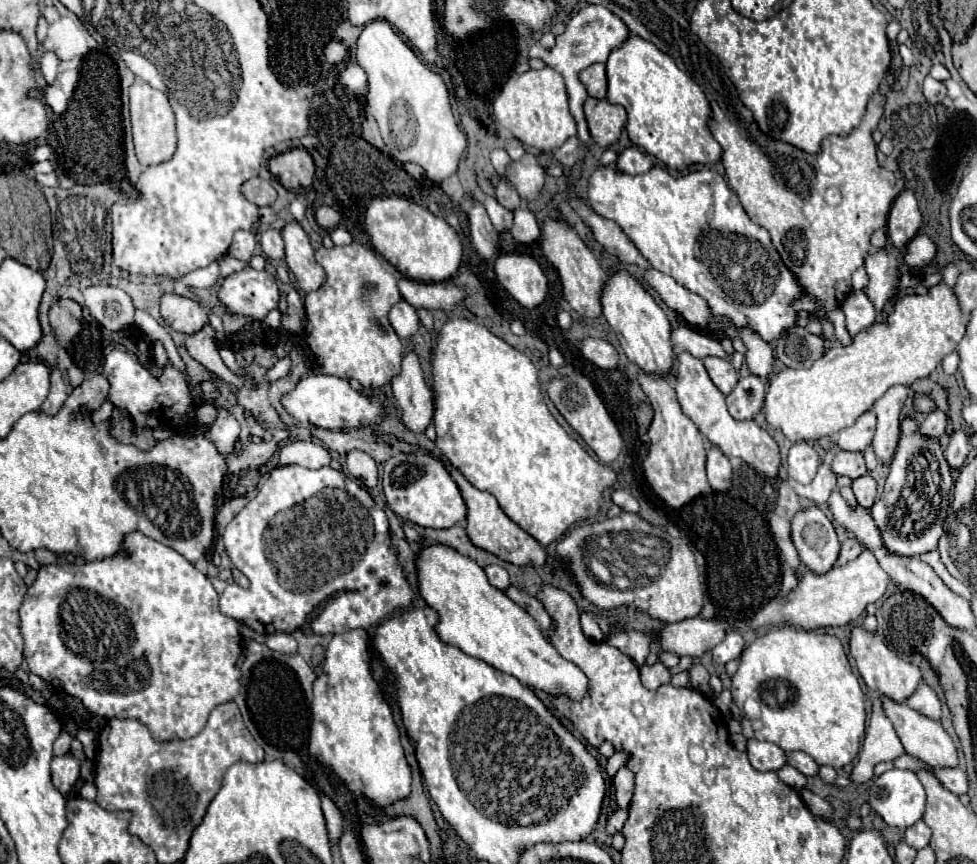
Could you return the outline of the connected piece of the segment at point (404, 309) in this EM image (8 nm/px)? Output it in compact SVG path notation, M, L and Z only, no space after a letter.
M399 300L391 310L389 310L389 322L393 330L397 332L399 338L409 338L417 332L419 328L419 316L417 310L407 304L405 300Z

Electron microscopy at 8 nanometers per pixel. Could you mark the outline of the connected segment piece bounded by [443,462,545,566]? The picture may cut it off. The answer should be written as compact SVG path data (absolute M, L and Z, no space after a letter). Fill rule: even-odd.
M443 462L447 472L451 474L451 478L457 482L459 490L463 492L463 500L467 504L467 536L469 540L473 542L473 546L481 548L481 550L487 550L491 554L495 554L497 558L505 560L505 562L511 562L515 566L525 566L525 564L531 564L531 566L543 566L545 562L545 554L543 554L543 546L537 544L537 540L533 536L529 536L527 532L523 532L511 518L507 518L507 514L499 508L497 500L493 494L489 492L483 492L483 490L477 490L469 480L465 480L465 476L453 468L449 462Z

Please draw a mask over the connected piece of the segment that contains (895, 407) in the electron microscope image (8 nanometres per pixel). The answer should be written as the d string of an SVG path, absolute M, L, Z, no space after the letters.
M891 386L875 404L873 412L877 416L877 430L873 438L873 450L881 464L889 464L899 442L899 414L909 398L911 386Z

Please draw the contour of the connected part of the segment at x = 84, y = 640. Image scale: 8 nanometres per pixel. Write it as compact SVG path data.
M133 532L123 542L125 550L129 554L117 554L111 558L105 558L101 562L87 562L87 564L49 564L41 566L37 580L33 586L27 588L23 606L19 610L21 614L21 634L25 638L25 660L33 674L43 678L45 682L63 688L69 696L79 698L83 706L101 718L131 718L139 720L151 730L153 740L165 742L165 740L185 740L191 736L197 736L203 726L207 724L209 712L225 702L231 702L239 694L239 682L241 672L237 668L237 660L241 656L241 634L239 634L239 622L221 614L219 610L219 596L213 588L213 584L207 580L205 574L201 574L191 562L187 562L179 552L173 548L167 548L165 544L159 544L155 540L147 540L141 532Z

